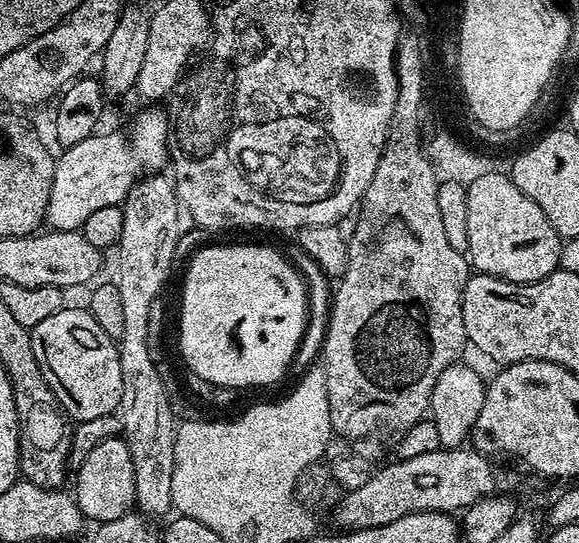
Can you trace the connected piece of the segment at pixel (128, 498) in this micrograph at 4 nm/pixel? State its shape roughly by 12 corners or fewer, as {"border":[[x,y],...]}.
{"border":[[123,437],[101,441],[74,472],[75,503],[98,525],[136,506]]}

